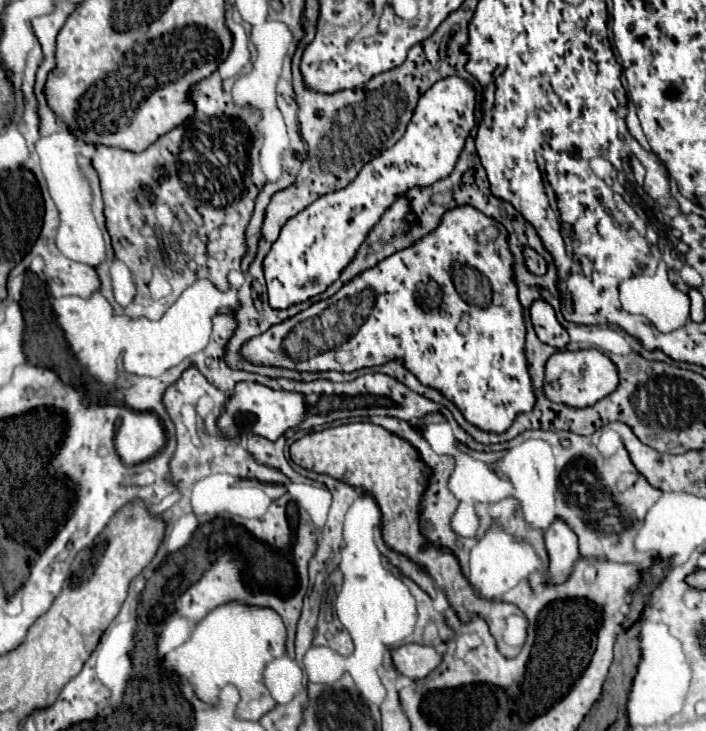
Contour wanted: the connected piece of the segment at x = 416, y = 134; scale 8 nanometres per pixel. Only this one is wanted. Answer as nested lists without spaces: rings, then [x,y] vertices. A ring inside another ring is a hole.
[[[458,76],[436,82],[420,98],[400,142],[368,162],[346,188],[318,198],[284,224],[278,240],[262,262],[268,304],[272,308],[290,308],[292,304],[324,292],[350,264],[372,226],[400,194],[412,186],[430,186],[454,170],[464,140],[474,124],[472,86]],[[430,162],[432,166],[434,162],[440,162],[442,168],[428,168]]]

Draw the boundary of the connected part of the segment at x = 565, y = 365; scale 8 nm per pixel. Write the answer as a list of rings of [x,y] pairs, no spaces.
[[[558,350],[546,362],[546,378],[544,378],[544,394],[548,400],[566,404],[572,408],[588,408],[612,394],[618,386],[618,370],[608,356],[600,350]]]

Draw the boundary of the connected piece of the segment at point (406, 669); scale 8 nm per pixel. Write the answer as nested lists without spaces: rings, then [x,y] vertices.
[[[404,644],[392,650],[392,664],[396,672],[408,676],[410,680],[426,678],[438,664],[442,656],[432,646]]]

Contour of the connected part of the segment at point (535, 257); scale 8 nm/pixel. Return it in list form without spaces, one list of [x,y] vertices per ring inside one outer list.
[[[524,246],[522,254],[524,255],[525,265],[532,274],[542,276],[542,274],[546,272],[546,262],[544,262],[544,258],[542,258],[540,254],[536,254],[530,246]]]

